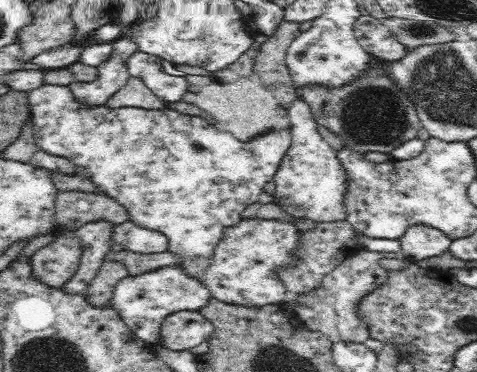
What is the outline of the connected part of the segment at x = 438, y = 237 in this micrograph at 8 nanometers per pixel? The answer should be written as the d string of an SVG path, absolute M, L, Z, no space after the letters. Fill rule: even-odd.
M412 226L399 239L402 255L411 261L428 259L448 251L452 239L432 226Z

